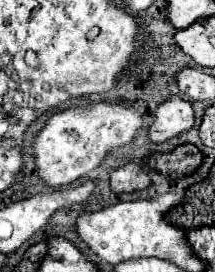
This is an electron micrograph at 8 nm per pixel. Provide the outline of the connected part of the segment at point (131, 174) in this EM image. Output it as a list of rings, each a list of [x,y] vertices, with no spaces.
[[[128,163],[116,171],[112,171],[110,187],[114,193],[132,193],[150,187],[150,175],[136,163]]]

